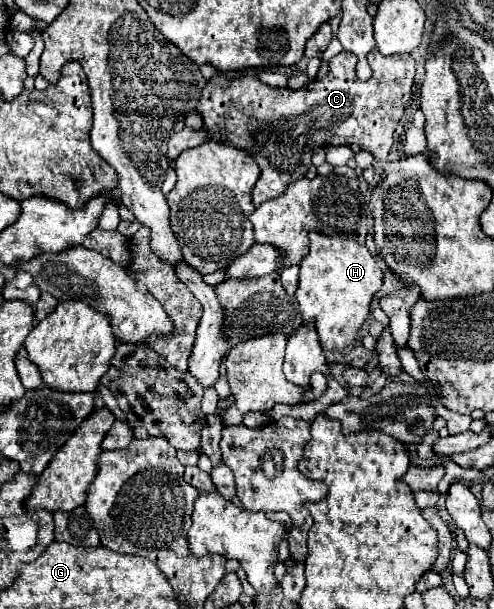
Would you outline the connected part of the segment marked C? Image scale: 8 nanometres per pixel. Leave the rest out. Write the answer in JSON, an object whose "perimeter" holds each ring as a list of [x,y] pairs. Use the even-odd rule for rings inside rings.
{"perimeter":[[[371,50],[367,56],[367,62],[373,70],[373,76],[369,80],[359,80],[355,74],[357,66],[357,56],[349,52],[341,52],[339,56],[331,58],[329,62],[329,74],[317,80],[311,80],[307,86],[299,90],[291,88],[273,88],[263,84],[257,76],[243,76],[243,78],[225,78],[223,74],[213,76],[207,86],[201,92],[201,98],[195,106],[195,112],[203,118],[203,128],[207,130],[209,138],[215,142],[229,142],[245,150],[249,156],[255,158],[255,162],[261,168],[261,178],[257,180],[253,188],[253,204],[259,206],[261,202],[281,196],[289,184],[297,182],[299,178],[305,176],[307,166],[311,164],[311,156],[317,150],[313,144],[313,136],[317,132],[335,132],[337,142],[337,132],[339,132],[339,144],[341,146],[351,146],[357,144],[361,150],[373,154],[377,160],[385,160],[391,146],[393,146],[393,132],[397,122],[403,116],[405,106],[411,100],[411,86],[415,80],[415,60],[411,54],[393,54],[393,56],[383,56],[377,50]]]}

